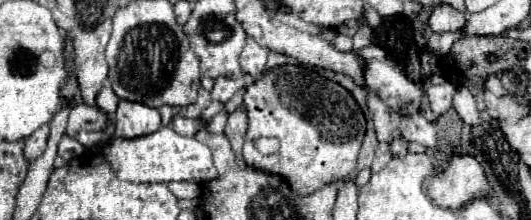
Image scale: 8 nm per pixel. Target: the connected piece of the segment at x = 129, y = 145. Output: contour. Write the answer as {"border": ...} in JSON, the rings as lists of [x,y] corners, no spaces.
{"border":[[[161,126],[157,132],[121,140],[115,138],[107,148],[105,156],[113,166],[115,174],[121,180],[129,182],[179,182],[179,180],[193,180],[193,182],[209,182],[217,178],[217,170],[211,160],[211,150],[207,144],[199,142],[197,138],[181,136],[169,126]]]}

